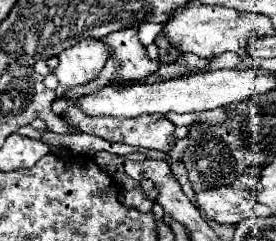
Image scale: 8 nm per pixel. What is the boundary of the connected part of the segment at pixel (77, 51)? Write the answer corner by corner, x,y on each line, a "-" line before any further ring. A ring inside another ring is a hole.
81,40
59,54
59,66
51,74
59,80
59,86
73,90
81,84
95,80
99,70
105,66
107,46
101,40

